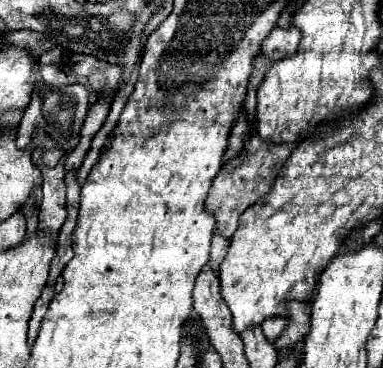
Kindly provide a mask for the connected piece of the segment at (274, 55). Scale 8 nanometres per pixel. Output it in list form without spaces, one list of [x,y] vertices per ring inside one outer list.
[[[275,27],[267,37],[265,41],[261,43],[261,55],[277,61],[277,59],[285,59],[285,57],[291,57],[295,55],[297,47],[299,47],[299,39],[301,39],[301,33],[299,29],[291,27],[291,29],[281,29],[281,27]]]

